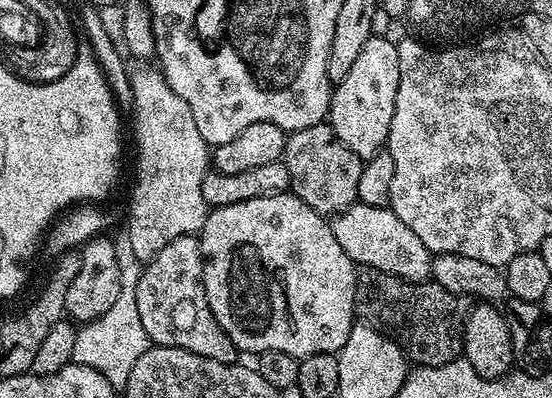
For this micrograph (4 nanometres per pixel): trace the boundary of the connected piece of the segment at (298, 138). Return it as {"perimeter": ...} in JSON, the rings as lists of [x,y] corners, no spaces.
{"perimeter":[[[326,121],[313,124],[309,128],[290,131],[281,161],[285,168],[289,168],[290,193],[309,204],[313,212],[334,216],[355,205],[357,180],[361,180],[364,159],[349,152],[349,148],[345,148],[341,140],[337,140],[337,132],[333,132]]]}

